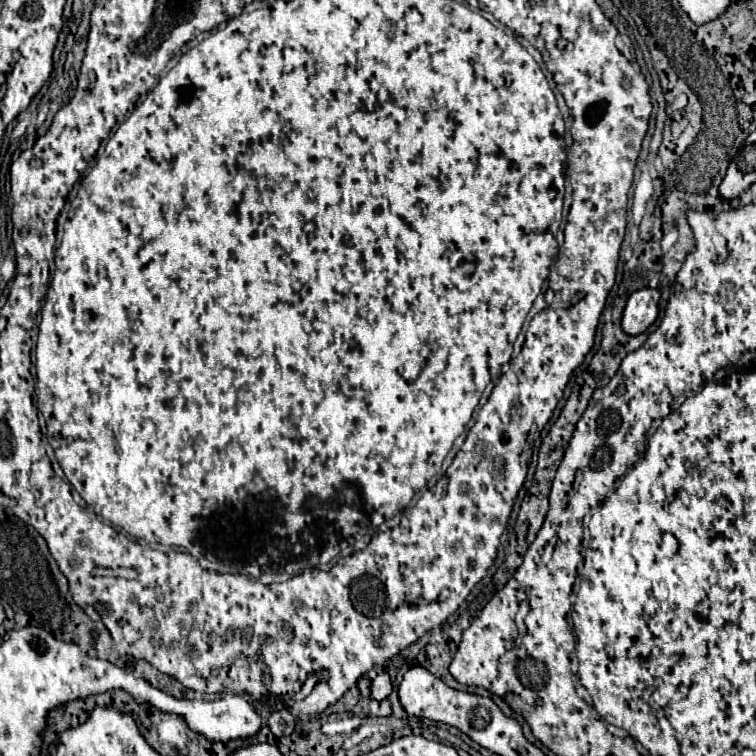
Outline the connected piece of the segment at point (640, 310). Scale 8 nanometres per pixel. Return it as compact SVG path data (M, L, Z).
M643 288L633 292L623 312L623 330L633 336L645 332L659 316L659 300L661 292L657 288Z

